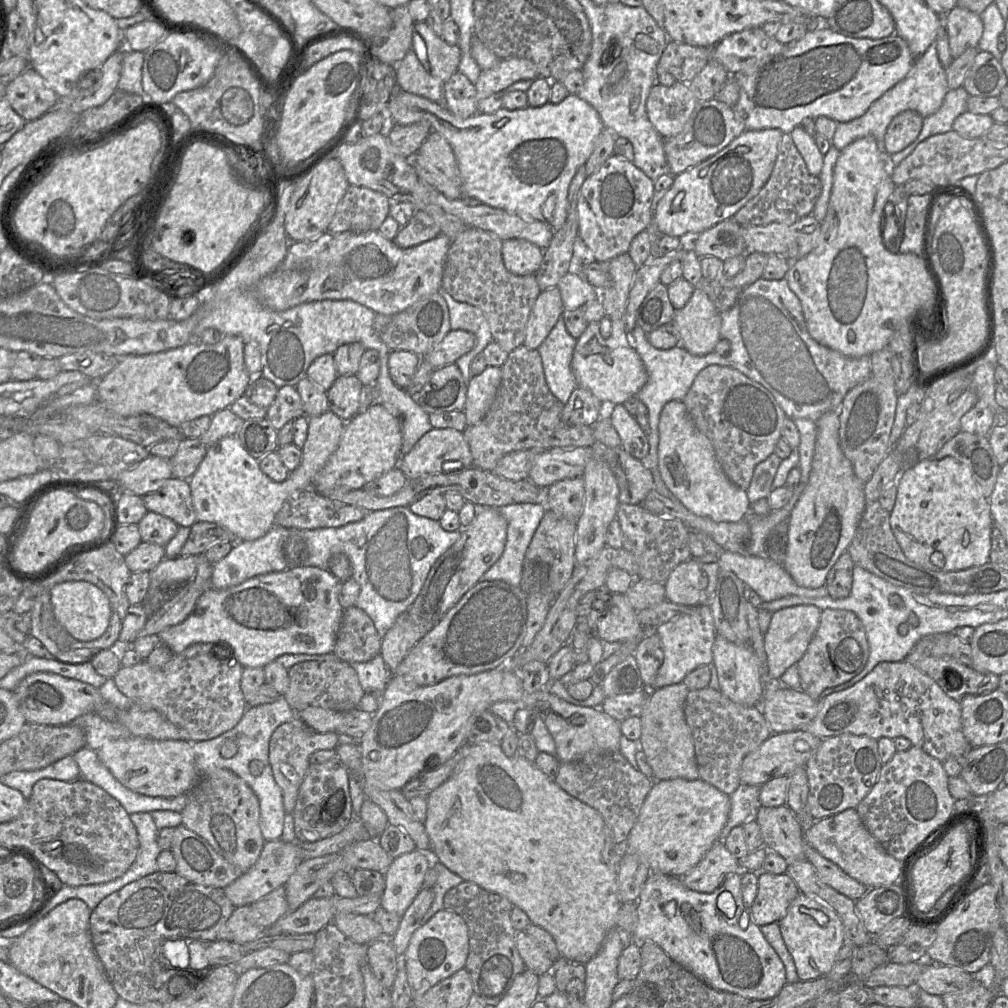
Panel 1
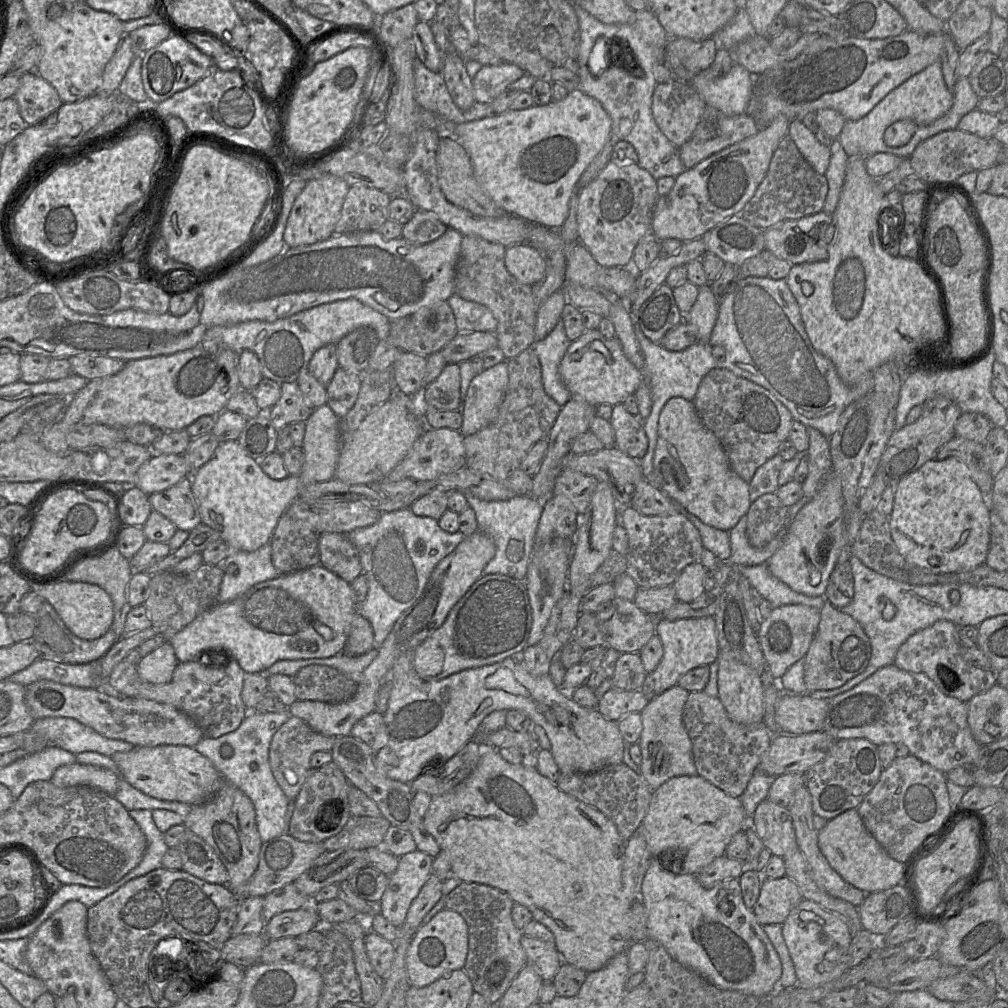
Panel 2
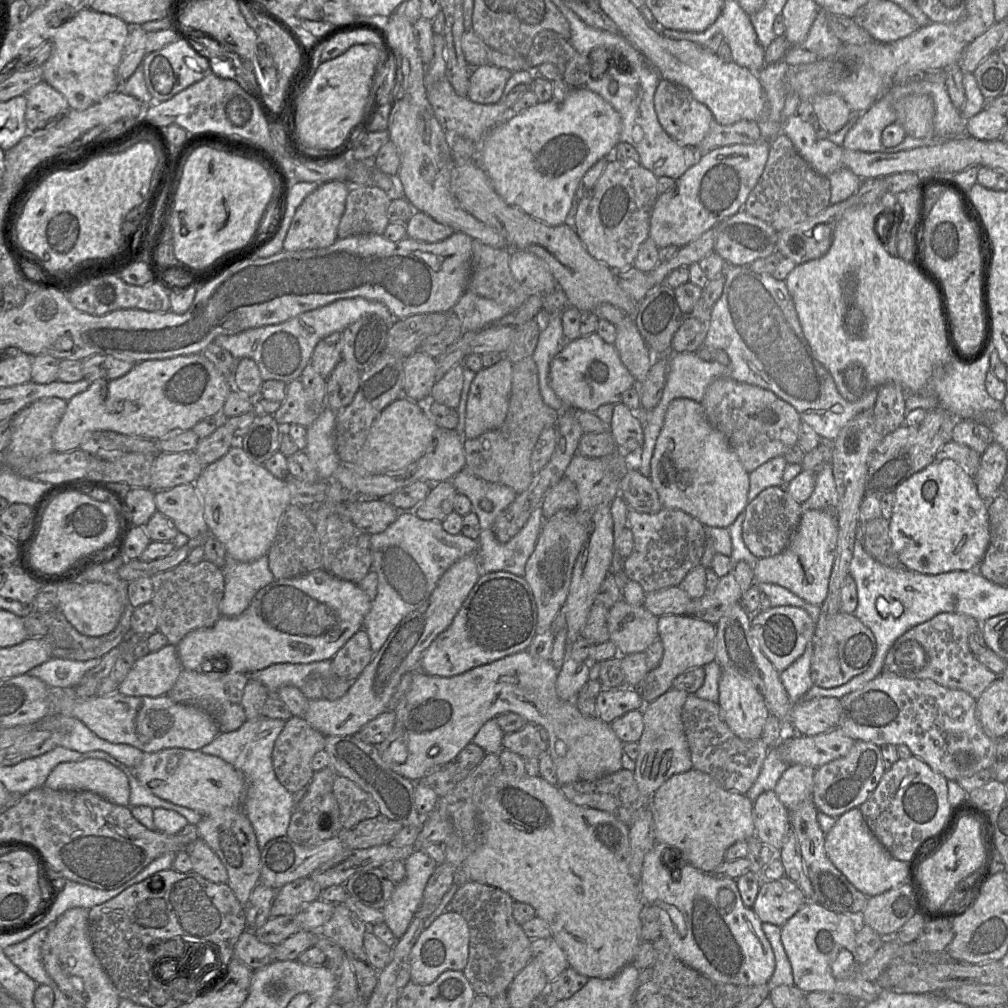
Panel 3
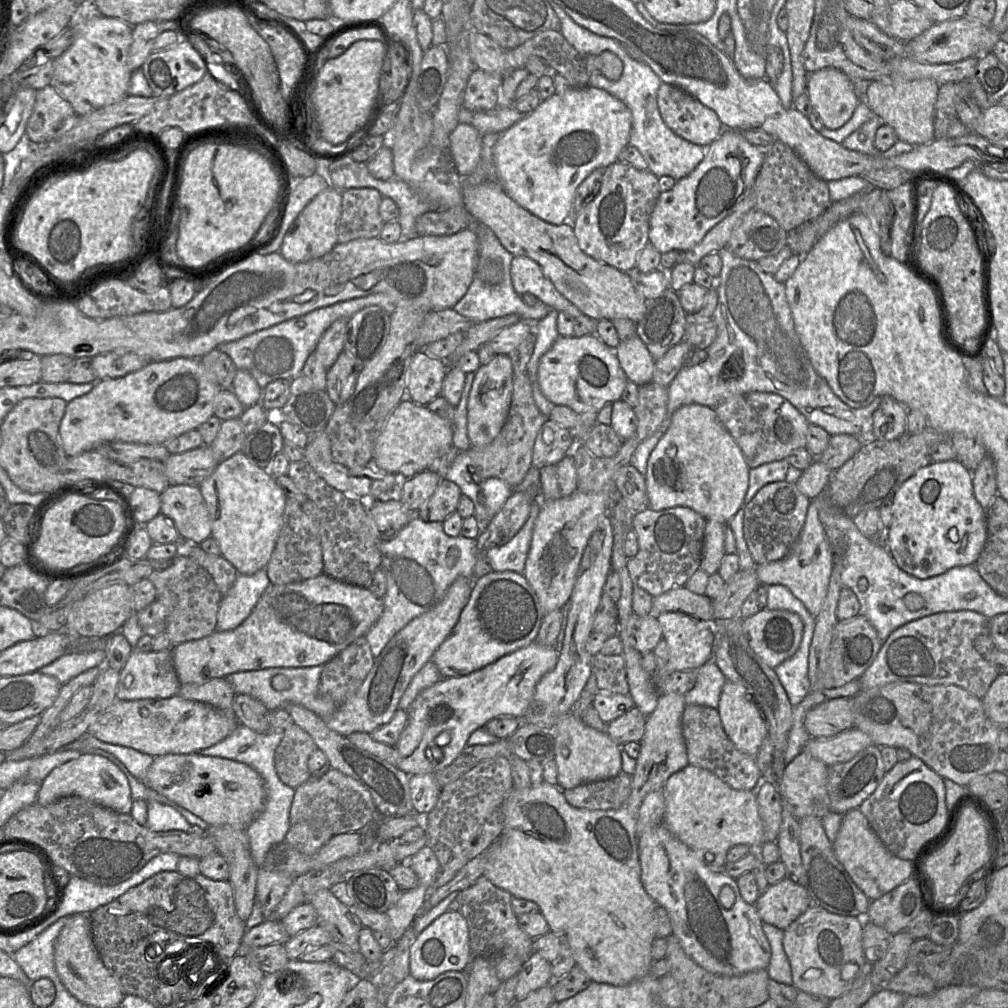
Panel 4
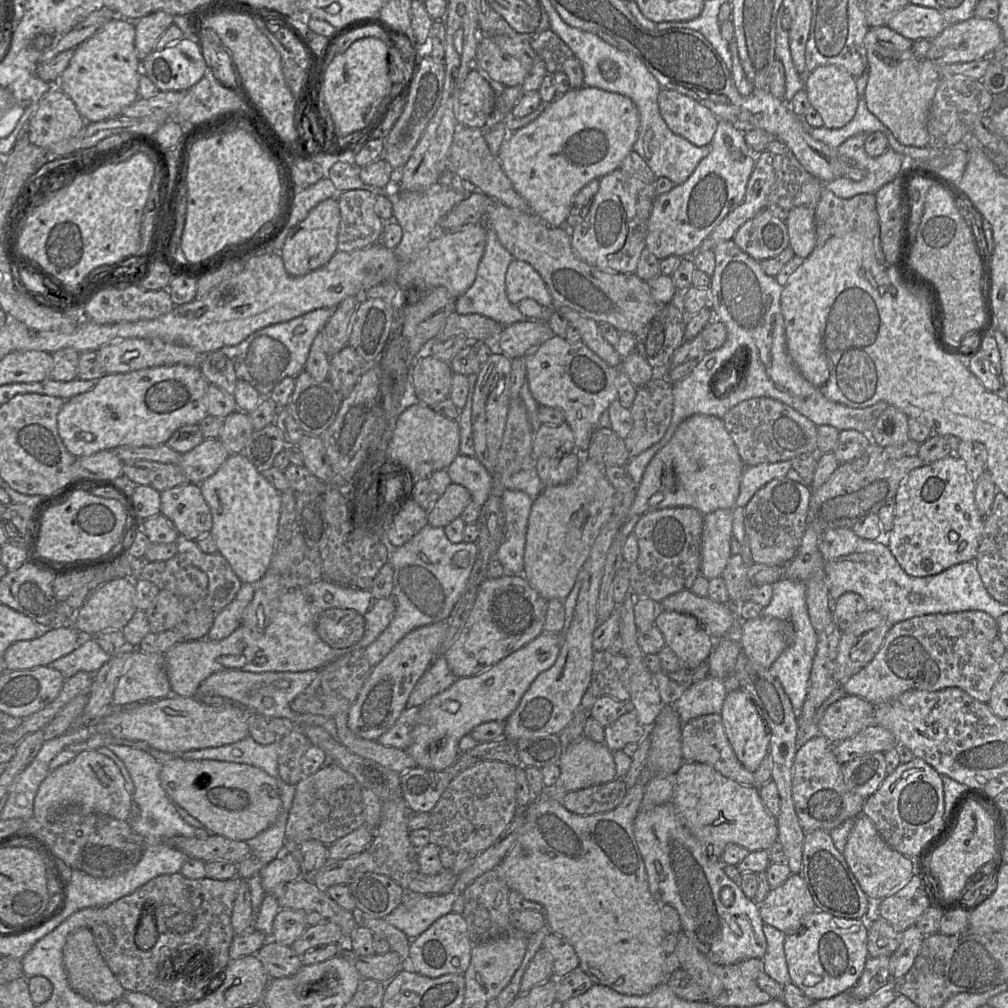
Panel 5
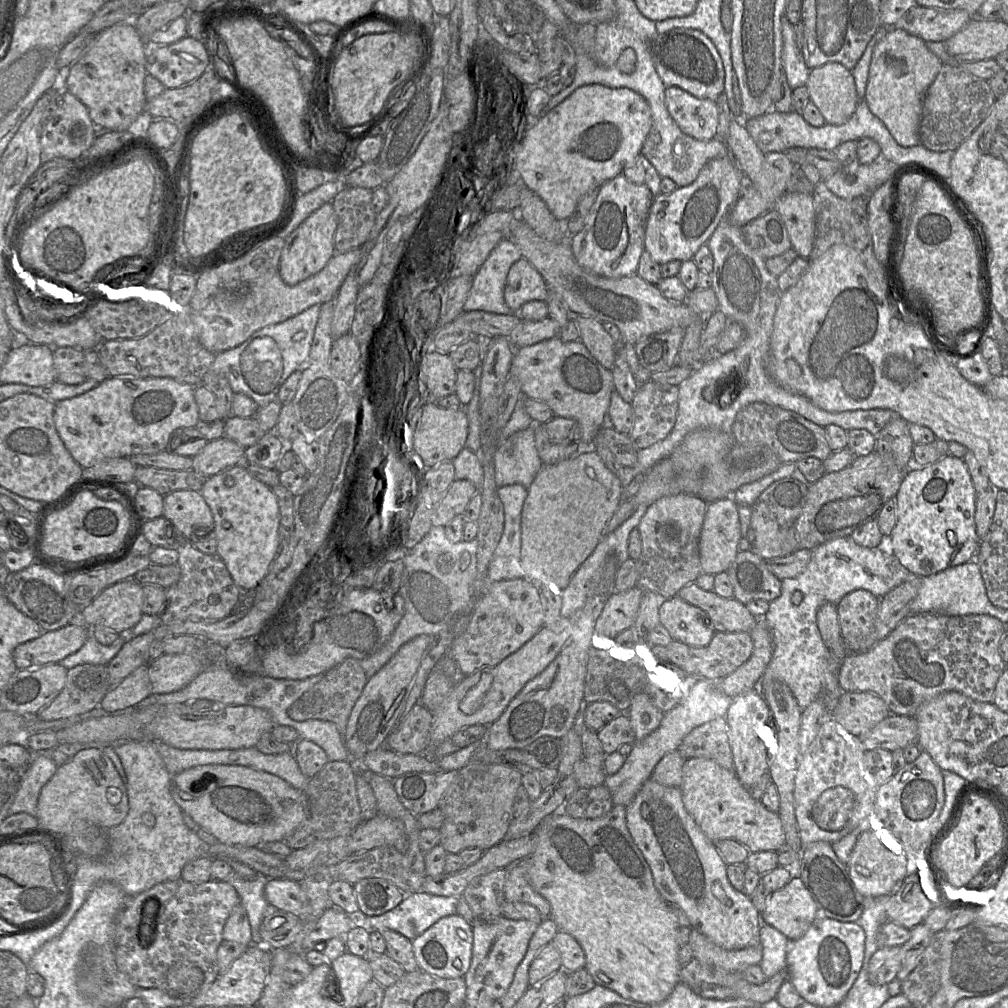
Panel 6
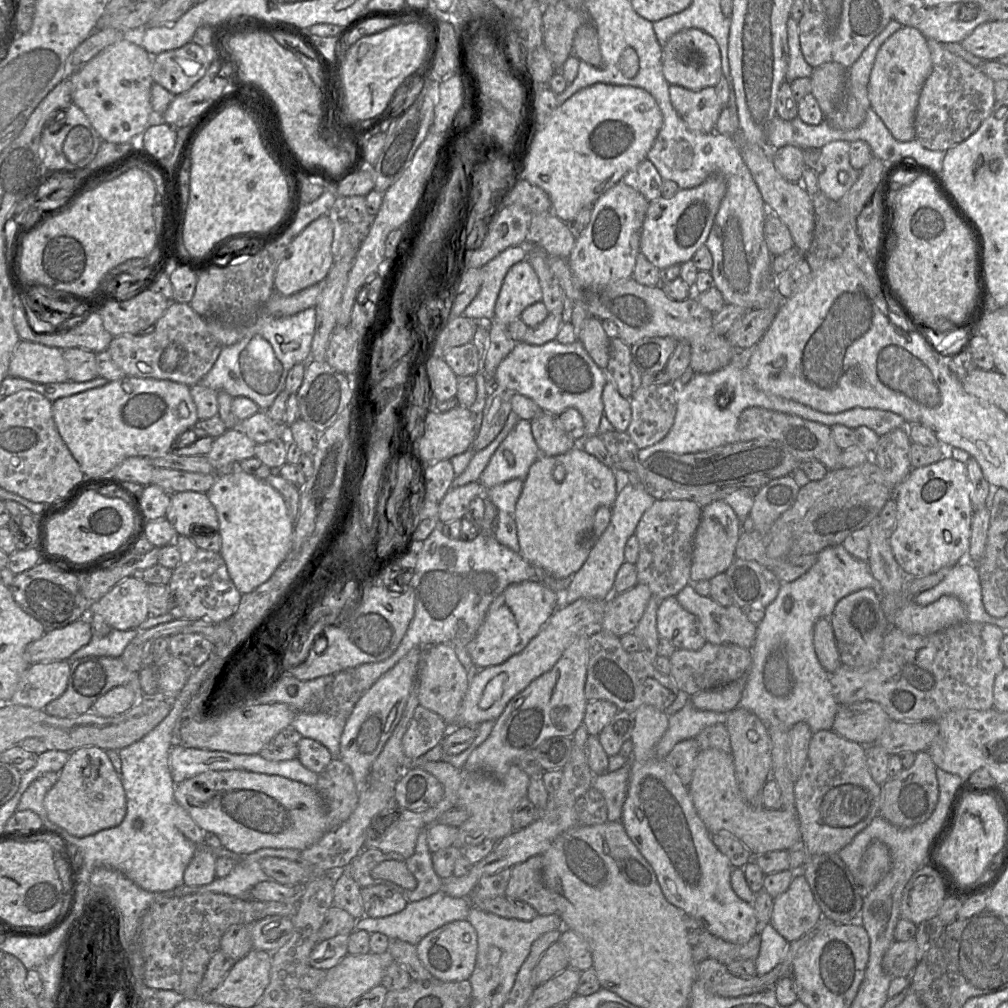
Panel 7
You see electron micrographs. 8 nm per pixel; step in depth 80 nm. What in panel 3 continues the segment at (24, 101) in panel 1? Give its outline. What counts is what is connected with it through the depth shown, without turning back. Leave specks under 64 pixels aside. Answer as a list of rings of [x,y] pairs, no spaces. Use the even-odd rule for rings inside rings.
[[[45,81],[23,94],[27,100],[25,123],[28,132],[56,124],[70,110],[66,98]]]

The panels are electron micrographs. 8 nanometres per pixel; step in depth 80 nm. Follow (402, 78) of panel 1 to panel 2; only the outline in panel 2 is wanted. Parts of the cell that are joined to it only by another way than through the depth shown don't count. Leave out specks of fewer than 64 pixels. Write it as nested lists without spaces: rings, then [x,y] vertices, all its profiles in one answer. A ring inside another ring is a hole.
[[[419,58],[413,62],[414,99],[417,104],[454,123],[465,123],[495,115],[490,103],[474,102],[467,109],[458,108],[441,73],[429,70]]]

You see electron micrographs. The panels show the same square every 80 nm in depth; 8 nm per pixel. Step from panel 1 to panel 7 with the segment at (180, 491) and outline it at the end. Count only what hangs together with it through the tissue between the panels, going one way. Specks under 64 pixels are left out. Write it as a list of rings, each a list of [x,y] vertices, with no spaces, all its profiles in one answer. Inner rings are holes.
[[[184,491],[171,494],[166,518],[176,530],[178,536],[205,538],[212,537],[214,531],[219,532],[217,511],[207,494],[203,492]]]

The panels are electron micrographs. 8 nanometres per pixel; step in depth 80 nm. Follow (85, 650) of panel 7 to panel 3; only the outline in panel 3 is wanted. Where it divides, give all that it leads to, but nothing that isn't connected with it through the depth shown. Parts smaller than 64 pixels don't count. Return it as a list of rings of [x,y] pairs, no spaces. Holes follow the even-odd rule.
[[[51,657],[26,674],[39,678],[49,687],[75,687],[87,671],[98,665],[100,659],[78,661]]]

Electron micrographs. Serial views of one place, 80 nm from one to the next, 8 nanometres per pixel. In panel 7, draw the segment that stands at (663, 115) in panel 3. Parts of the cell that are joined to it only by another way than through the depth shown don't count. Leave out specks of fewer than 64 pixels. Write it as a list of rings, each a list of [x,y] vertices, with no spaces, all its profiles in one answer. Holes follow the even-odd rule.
[[[670,85],[669,95],[672,106],[688,129],[704,134],[714,132],[723,109],[715,87],[693,91],[679,85]]]

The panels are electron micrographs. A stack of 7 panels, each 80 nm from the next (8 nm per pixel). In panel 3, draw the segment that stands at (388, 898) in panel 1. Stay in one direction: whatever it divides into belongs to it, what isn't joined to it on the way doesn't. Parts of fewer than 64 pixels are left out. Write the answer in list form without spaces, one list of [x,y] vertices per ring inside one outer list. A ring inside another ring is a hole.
[[[418,850],[404,860],[404,865],[406,870],[404,879],[395,885],[389,901],[381,910],[384,915],[384,922],[397,940],[407,931],[416,912],[420,908],[425,887],[437,863],[424,850]]]

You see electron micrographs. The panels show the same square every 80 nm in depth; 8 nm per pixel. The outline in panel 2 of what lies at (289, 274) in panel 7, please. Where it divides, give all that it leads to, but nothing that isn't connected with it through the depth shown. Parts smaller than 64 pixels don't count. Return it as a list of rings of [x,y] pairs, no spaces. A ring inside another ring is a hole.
[[[334,175],[307,181],[297,196],[287,220],[283,235],[285,248],[311,245],[332,237],[349,188],[343,179]]]

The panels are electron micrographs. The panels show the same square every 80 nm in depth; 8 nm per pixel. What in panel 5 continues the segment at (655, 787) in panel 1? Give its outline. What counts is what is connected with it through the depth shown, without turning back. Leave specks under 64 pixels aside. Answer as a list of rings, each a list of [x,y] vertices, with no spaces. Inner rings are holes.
[[[685,762],[676,773],[672,804],[684,826],[707,847],[709,857],[721,859],[727,844],[740,845],[750,852],[768,850],[778,841],[777,819],[766,809],[759,789],[745,786],[723,776],[712,766],[699,762]]]

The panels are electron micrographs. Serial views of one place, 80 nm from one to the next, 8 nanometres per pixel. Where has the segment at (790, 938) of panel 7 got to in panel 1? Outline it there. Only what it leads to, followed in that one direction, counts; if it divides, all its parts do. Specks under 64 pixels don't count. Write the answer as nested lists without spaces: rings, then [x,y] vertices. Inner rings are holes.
[[[758,872],[758,891],[750,908],[750,914],[759,927],[779,922],[800,891],[787,874],[775,875]]]

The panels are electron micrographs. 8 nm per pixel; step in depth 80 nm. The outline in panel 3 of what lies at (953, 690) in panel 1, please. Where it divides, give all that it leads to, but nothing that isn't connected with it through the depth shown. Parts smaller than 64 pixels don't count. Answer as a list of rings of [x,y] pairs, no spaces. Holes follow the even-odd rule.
[[[936,615],[911,628],[895,641],[886,655],[882,673],[907,679],[931,679],[946,688],[963,690],[976,700],[998,678],[970,650],[968,637],[978,625],[982,624],[967,615]]]

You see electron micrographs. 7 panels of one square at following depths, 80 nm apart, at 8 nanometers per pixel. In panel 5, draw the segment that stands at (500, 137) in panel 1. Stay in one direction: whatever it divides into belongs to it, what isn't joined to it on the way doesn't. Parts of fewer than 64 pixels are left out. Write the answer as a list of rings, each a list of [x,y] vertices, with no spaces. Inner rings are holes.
[[[582,86],[580,88],[571,88],[566,93],[558,95],[535,120],[514,132],[510,132],[502,143],[497,158],[505,174],[512,182],[514,189],[526,200],[532,212],[551,227],[566,227],[566,219],[575,195],[590,181],[600,179],[621,167],[625,157],[633,150],[634,143],[637,139],[639,123],[637,107],[630,98],[596,87]]]

